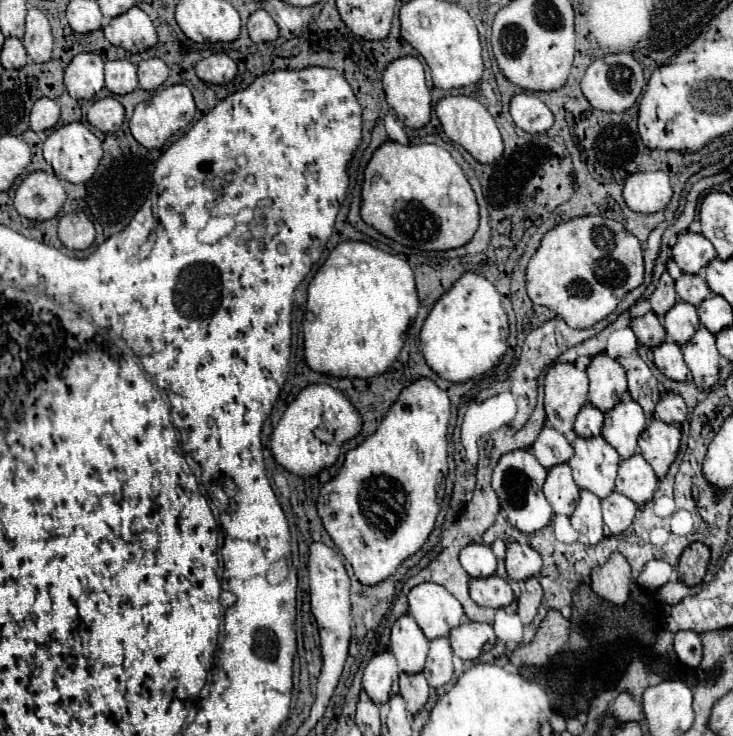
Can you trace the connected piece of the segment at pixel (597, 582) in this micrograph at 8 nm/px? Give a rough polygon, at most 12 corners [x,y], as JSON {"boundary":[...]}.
{"boundary":[[612,554],[592,570],[592,590],[622,606],[630,596],[630,564]]}

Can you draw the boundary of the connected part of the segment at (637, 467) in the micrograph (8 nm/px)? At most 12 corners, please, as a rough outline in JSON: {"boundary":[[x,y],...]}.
{"boundary":[[642,454],[620,462],[616,492],[642,506],[658,478]]}

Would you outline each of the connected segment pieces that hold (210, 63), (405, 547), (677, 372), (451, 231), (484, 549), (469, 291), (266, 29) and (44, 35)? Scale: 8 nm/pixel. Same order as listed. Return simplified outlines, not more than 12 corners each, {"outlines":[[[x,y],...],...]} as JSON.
{"outlines":[[[212,54],[196,64],[208,84],[226,84],[236,76],[236,62]],[[428,378],[322,486],[360,584],[426,544],[450,400]],[[676,342],[656,346],[656,368],[674,382],[688,380]],[[386,142],[362,218],[420,250],[476,234],[478,202],[436,144]],[[468,544],[460,552],[462,568],[472,578],[496,574],[490,546]],[[466,272],[432,308],[420,348],[448,382],[508,350],[498,290]],[[266,10],[248,18],[252,42],[272,42],[278,26]],[[38,8],[26,16],[24,48],[36,62],[52,58],[52,32]]]}

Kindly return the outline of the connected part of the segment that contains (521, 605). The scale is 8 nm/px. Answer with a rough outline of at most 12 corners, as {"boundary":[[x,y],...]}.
{"boundary":[[538,578],[524,582],[518,598],[518,616],[524,626],[534,620],[542,586]]}

